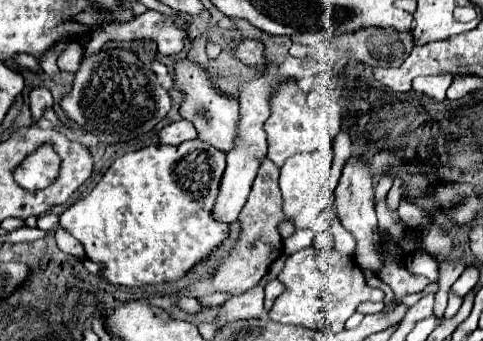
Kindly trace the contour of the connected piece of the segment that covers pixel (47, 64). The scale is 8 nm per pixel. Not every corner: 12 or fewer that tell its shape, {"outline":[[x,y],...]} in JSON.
{"outline":[[60,42],[42,62],[42,70],[48,76],[60,74],[56,58],[60,56],[68,42]]}

